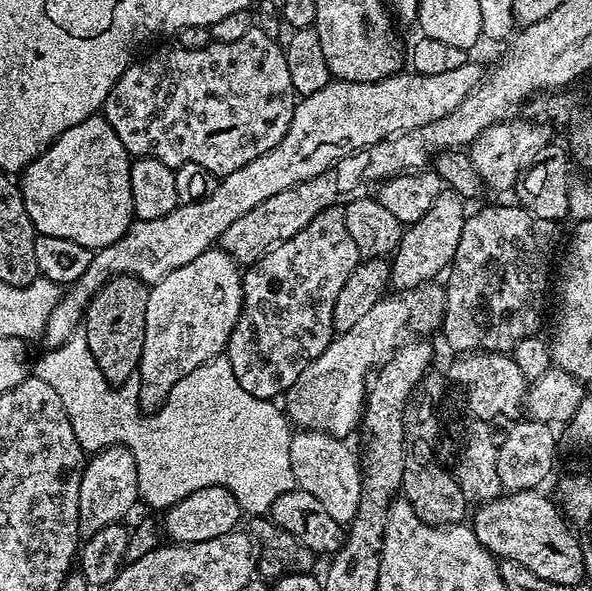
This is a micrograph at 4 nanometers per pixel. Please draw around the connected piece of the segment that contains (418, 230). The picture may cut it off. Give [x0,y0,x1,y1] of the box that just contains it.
[390,189,468,292]

